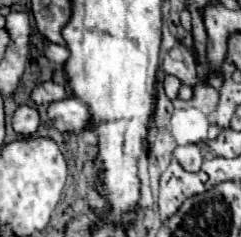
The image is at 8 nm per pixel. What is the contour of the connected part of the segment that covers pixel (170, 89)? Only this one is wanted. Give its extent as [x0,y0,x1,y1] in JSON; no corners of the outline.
[163,74,181,100]

